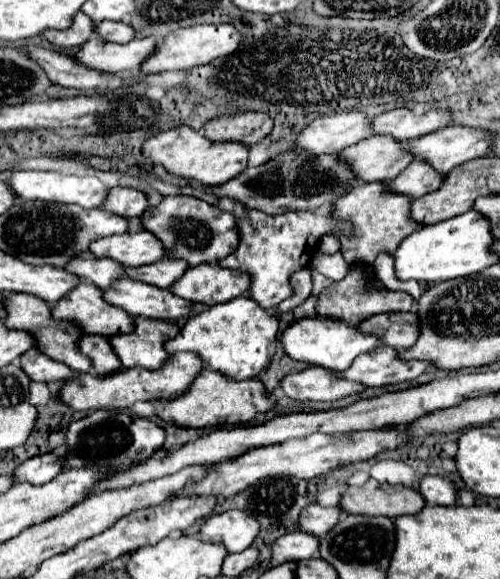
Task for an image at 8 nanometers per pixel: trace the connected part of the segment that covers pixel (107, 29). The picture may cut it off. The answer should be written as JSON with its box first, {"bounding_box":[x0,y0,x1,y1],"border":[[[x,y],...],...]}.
{"bounding_box":[97,22,135,42],"border":[[[99,22],[97,24],[97,34],[103,38],[103,40],[109,40],[109,42],[129,42],[135,38],[135,32],[129,24],[125,22]]]}

